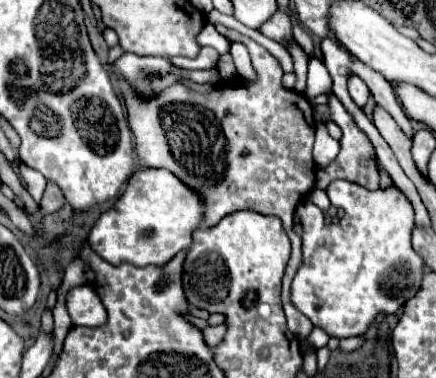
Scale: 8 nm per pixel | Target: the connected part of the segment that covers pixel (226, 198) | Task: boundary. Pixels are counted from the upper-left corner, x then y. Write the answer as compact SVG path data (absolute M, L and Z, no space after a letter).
M215 25L215 27L219 29L219 33L225 33L227 37L231 37L231 41L239 39L247 45L257 79L247 81L241 77L241 81L221 83L213 87L209 93L199 93L179 83L171 87L171 91L163 91L163 95L157 95L153 99L141 99L127 83L121 81L121 91L125 95L125 103L129 111L129 123L135 135L135 151L139 153L141 165L167 167L169 171L175 171L175 175L179 175L179 179L183 179L189 187L193 185L203 195L207 203L207 227L217 225L225 215L235 213L235 211L255 211L263 215L281 217L283 227L293 245L293 253L291 253L291 259L287 263L287 271L283 277L281 299L283 299L283 309L287 317L287 327L291 329L291 333L295 333L297 339L305 341L309 333L313 331L313 325L291 303L291 281L297 273L297 267L303 263L301 237L291 231L291 225L293 225L295 207L303 199L307 199L307 195L317 183L317 169L311 157L315 127L317 127L317 121L313 117L313 107L305 95L281 85L281 79L283 79L281 63L265 47L261 47L253 39L233 29L227 29L223 25Z

